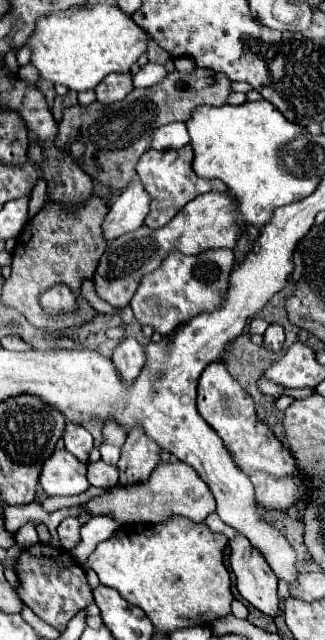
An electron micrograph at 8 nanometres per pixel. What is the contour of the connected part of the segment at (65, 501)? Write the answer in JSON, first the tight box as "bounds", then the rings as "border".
{"bounds":[42,488,106,512],"border":[[[90,488],[90,490],[87,490],[84,493],[77,496],[47,497],[42,502],[42,507],[48,512],[53,512],[64,507],[71,507],[86,503],[88,500],[90,500],[90,498],[94,498],[94,496],[98,496],[98,494],[102,494],[102,492],[106,492],[106,490],[98,490],[98,488]]]}

